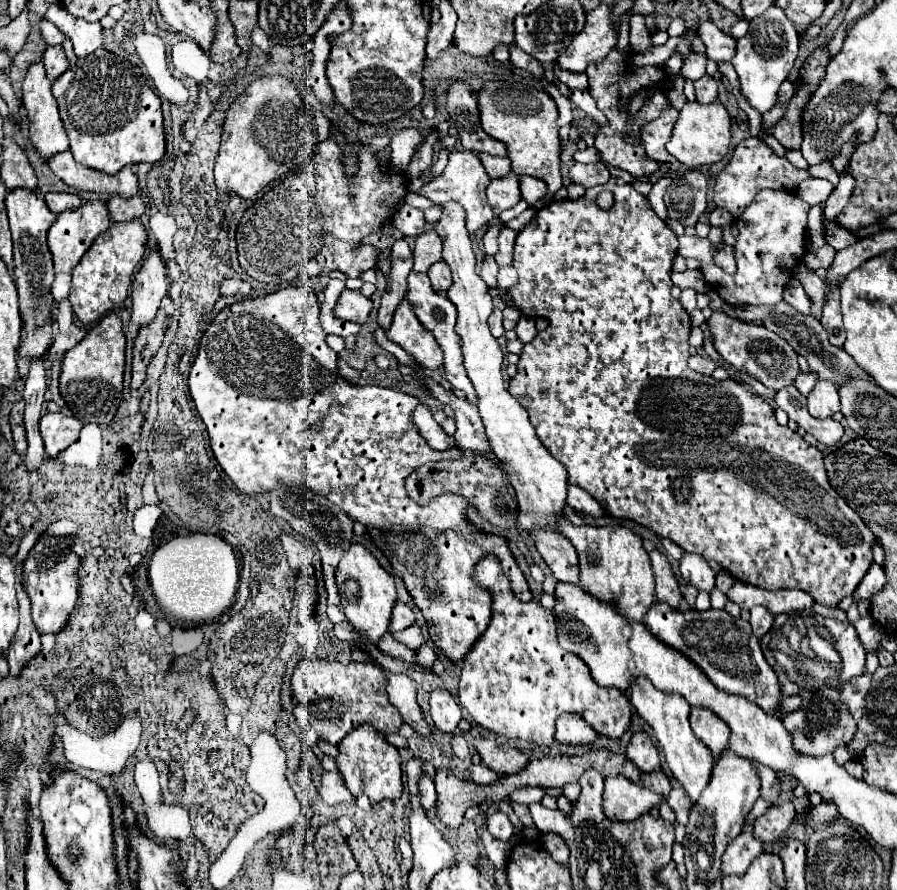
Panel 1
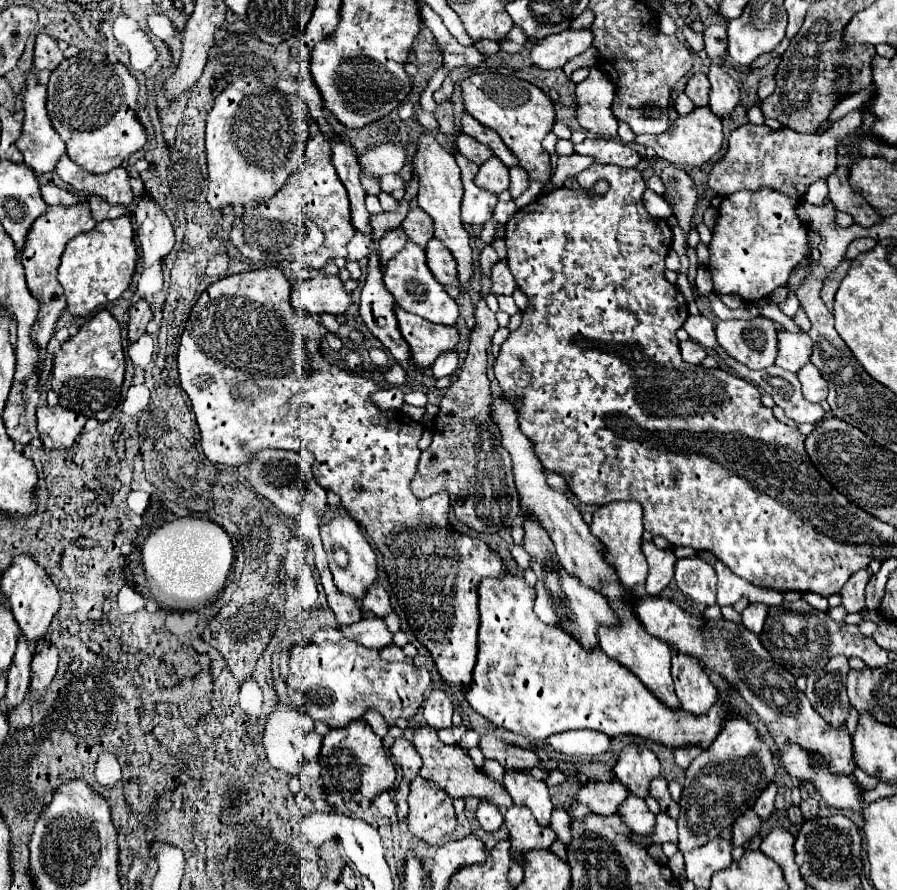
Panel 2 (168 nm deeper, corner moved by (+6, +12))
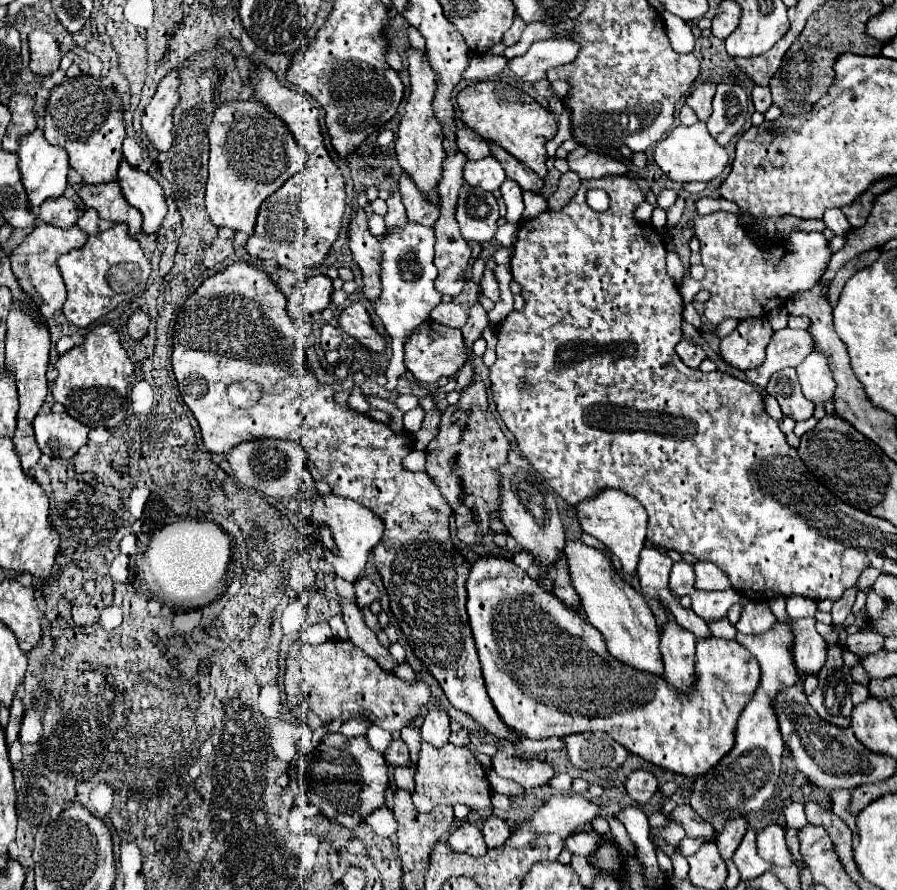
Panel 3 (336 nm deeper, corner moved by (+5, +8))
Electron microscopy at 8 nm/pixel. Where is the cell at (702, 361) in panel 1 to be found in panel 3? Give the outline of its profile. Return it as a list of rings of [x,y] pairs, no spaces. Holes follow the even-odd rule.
[[[681,340],[681,342],[675,346],[675,352],[677,352],[677,356],[679,356],[689,368],[699,368],[699,364],[707,358],[705,352],[703,352],[703,348],[697,346],[697,344],[693,344],[693,342],[689,342],[689,340]]]

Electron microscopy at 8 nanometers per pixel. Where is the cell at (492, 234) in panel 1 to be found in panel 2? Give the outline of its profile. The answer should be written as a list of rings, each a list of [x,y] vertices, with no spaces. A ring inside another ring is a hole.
[[[512,200],[510,202],[498,202],[498,206],[494,208],[494,214],[492,214],[492,220],[496,220],[498,224],[506,224],[516,210],[518,208],[516,208],[516,204]]]

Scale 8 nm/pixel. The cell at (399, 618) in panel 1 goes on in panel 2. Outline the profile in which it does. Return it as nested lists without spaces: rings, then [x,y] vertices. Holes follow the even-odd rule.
[[[378,582],[372,584],[372,588],[368,590],[368,596],[362,600],[362,608],[372,612],[376,618],[384,618],[386,614],[392,612],[390,596],[382,584],[378,584]]]

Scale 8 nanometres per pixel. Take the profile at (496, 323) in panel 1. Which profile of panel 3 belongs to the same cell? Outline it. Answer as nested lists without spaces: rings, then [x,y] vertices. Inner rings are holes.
[[[479,376],[461,392],[457,406],[443,412],[439,434],[427,446],[427,472],[437,480],[441,494],[447,498],[457,520],[457,538],[475,546],[489,532],[489,516],[497,514],[497,468],[507,460],[509,440],[491,416],[485,384]]]

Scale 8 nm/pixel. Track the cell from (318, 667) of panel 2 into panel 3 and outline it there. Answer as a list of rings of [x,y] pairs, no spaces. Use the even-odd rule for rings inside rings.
[[[297,640],[287,656],[285,694],[289,706],[295,706],[297,700],[305,700],[311,712],[325,720],[325,724],[335,718],[349,720],[353,716],[365,716],[371,724],[395,732],[403,730],[417,716],[419,708],[427,704],[431,690],[421,680],[407,684],[395,674],[389,676],[381,672],[381,668],[349,640],[331,640],[319,646],[301,646],[301,640]]]

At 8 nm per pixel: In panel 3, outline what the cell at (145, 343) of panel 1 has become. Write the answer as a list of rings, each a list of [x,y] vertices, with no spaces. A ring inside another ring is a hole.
[[[135,310],[127,320],[127,328],[133,340],[141,340],[147,334],[147,326],[149,326],[149,316],[141,310]]]

